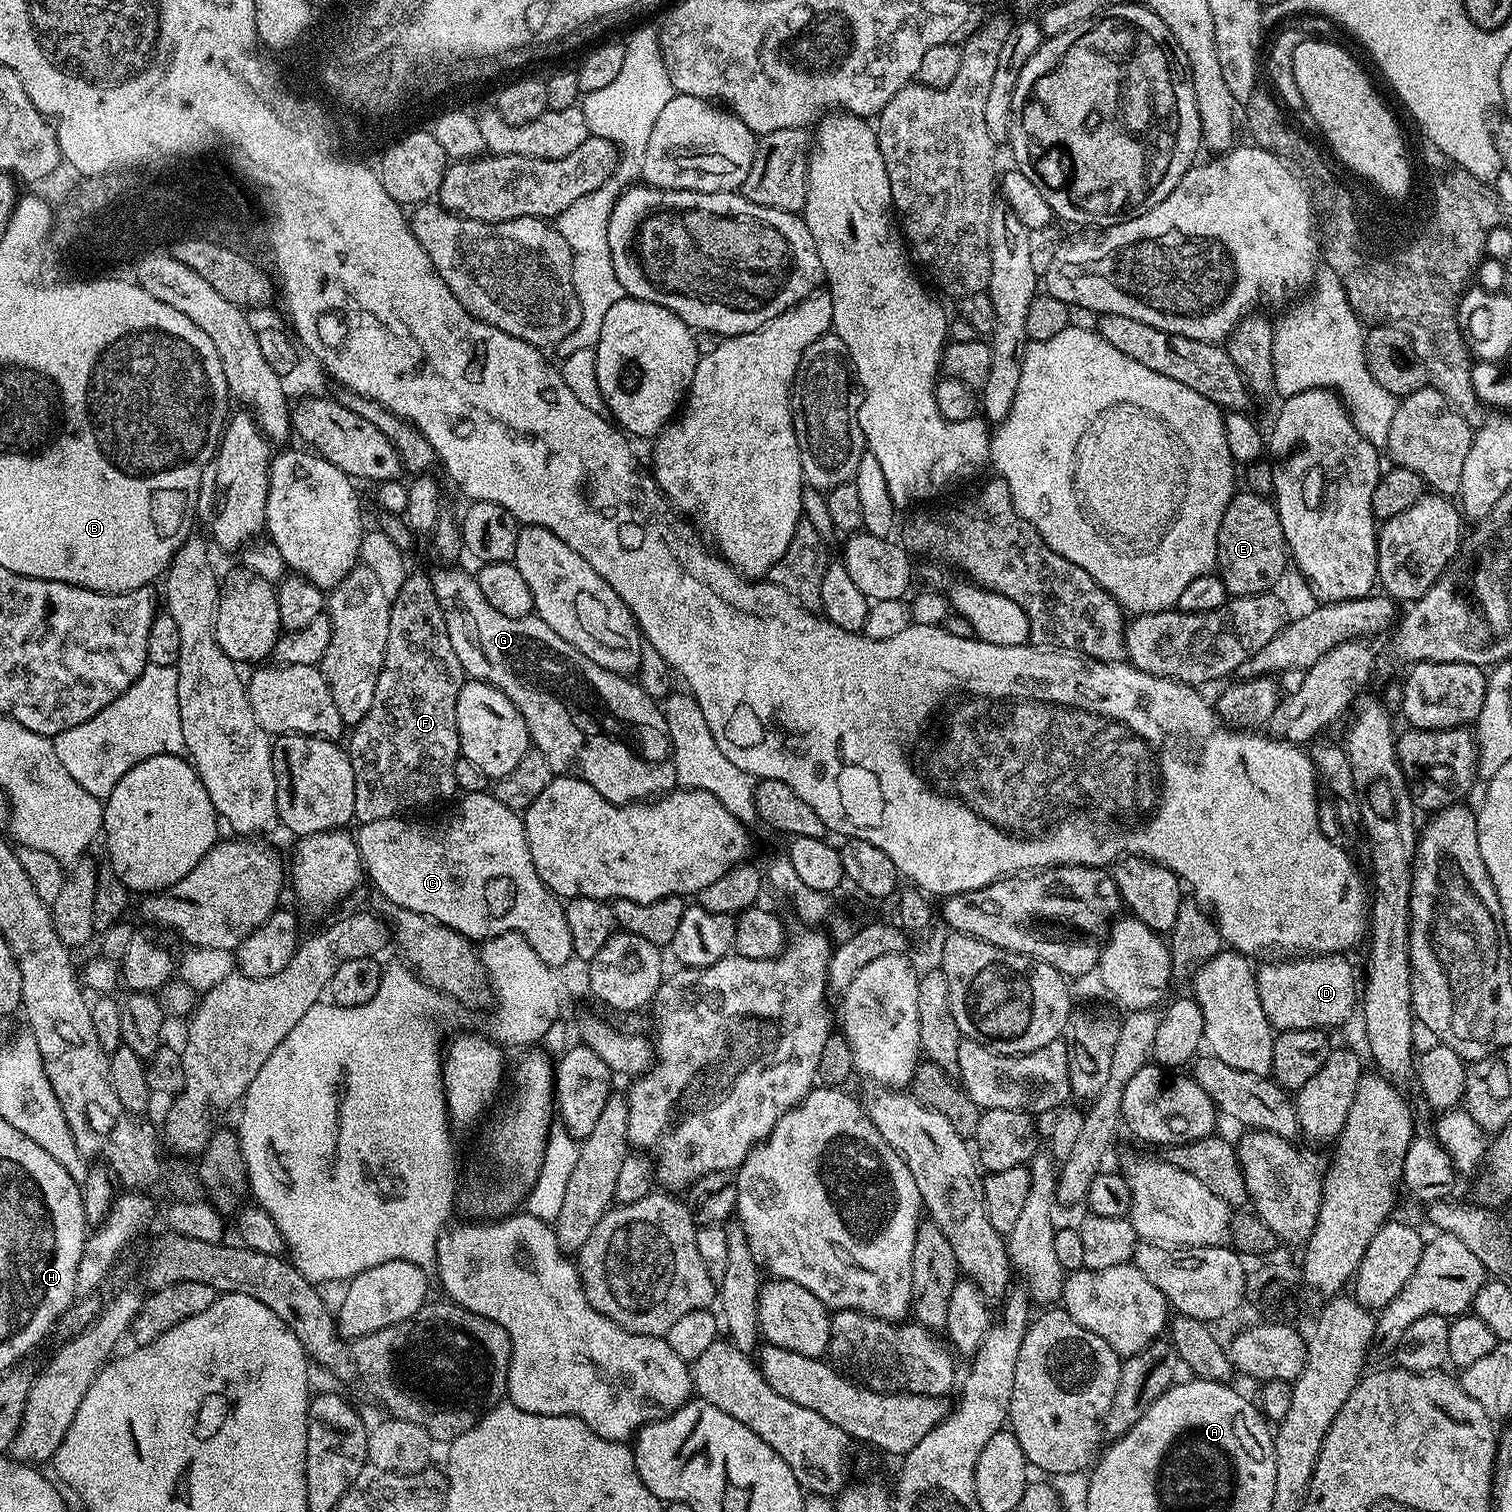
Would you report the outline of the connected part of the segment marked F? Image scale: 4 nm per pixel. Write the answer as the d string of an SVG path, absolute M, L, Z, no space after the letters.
M414 571L408 574L401 589L395 594L391 601L390 610L390 635L386 638L386 650L382 658L382 670L378 674L378 686L374 690L374 702L370 702L370 710L361 718L360 723L351 729L352 741L346 744L347 759L352 761L351 782L354 786L354 810L355 819L360 824L374 822L378 818L390 818L401 814L416 814L419 808L436 808L439 804L444 804L452 795L458 792L455 776L455 766L461 759L460 755L460 735L456 729L456 707L458 706L458 694L466 682L466 673L460 661L457 641L450 631L450 624L444 621L445 605L441 604L432 589L431 579L427 575Z

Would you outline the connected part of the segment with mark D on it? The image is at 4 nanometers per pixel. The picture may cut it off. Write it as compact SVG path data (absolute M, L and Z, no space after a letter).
M1316 954L1311 958L1292 958L1289 964L1264 964L1255 969L1262 1010L1280 1032L1307 1028L1333 1030L1344 1024L1358 1008L1358 980L1349 957L1344 954Z

